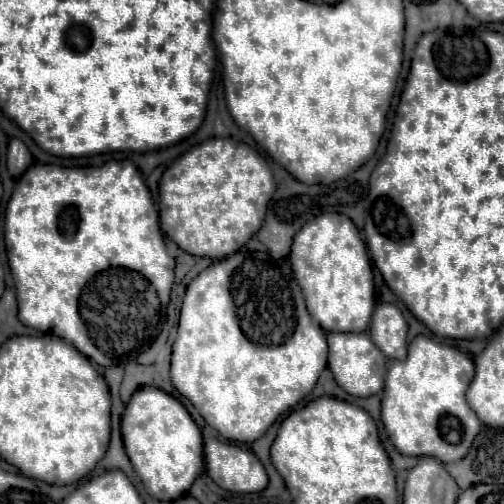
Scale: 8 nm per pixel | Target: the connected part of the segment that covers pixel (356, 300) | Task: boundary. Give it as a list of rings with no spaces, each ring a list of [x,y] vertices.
[[[324,213],[308,221],[294,237],[290,265],[302,287],[310,317],[326,331],[366,331],[376,291],[366,243],[356,225],[342,213]]]

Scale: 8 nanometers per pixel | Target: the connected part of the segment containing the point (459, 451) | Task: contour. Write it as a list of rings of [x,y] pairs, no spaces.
[[[424,335],[414,337],[414,341],[408,345],[408,357],[404,361],[390,361],[388,373],[384,381],[384,395],[382,395],[382,423],[388,431],[390,441],[402,455],[428,455],[436,457],[442,463],[454,463],[460,461],[466,451],[470,449],[474,437],[480,433],[480,419],[474,415],[474,411],[466,403],[466,387],[470,385],[470,379],[474,377],[474,363],[468,355],[462,351],[440,345]]]

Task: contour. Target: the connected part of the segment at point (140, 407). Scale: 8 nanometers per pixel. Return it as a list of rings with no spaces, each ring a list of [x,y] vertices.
[[[138,389],[126,405],[121,432],[126,455],[152,497],[160,501],[174,501],[190,489],[204,465],[202,433],[180,401],[162,389]]]

